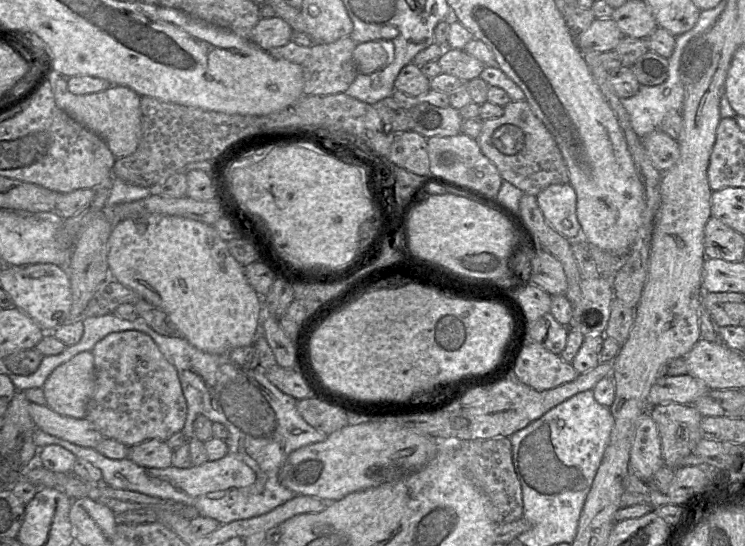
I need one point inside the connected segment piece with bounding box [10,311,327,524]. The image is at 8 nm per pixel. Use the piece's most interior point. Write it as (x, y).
(264, 426)

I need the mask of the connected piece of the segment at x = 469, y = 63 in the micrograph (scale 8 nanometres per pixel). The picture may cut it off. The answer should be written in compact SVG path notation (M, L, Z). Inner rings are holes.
M452 48L445 49L438 59L438 63L442 69L442 73L456 76L464 82L478 78L486 66L464 50Z

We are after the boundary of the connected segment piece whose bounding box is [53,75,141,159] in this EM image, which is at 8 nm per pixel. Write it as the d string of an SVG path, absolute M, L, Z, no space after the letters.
M53 76L56 105L80 125L99 135L116 159L130 156L141 139L141 96L131 88L113 85L111 88L87 95L75 95L68 90L67 78Z

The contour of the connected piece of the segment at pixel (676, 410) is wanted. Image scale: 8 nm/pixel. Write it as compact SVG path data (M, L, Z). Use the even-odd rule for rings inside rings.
M675 402L653 406L649 413L659 432L664 465L672 469L678 468L682 459L690 455L703 438L701 433L703 416L694 405Z

